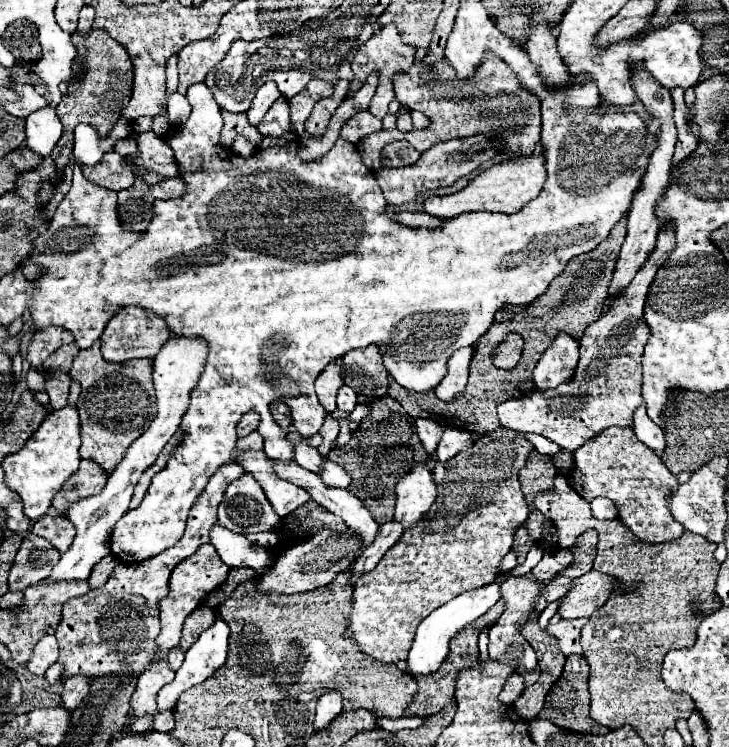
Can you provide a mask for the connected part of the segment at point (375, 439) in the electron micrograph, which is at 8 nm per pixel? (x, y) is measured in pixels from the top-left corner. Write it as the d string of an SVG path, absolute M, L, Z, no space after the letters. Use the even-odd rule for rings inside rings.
M389 395L373 399L371 403L367 403L367 407L371 409L369 415L361 421L359 429L351 435L349 443L343 447L337 447L337 451L331 451L331 461L339 463L349 475L351 475L351 485L349 491L361 499L361 503L371 511L373 519L383 525L389 519L393 519L393 509L395 509L395 485L397 481L411 471L411 467L415 467L417 463L429 461L427 451L423 449L419 435L415 431L415 419ZM383 409L391 409L395 411L395 423L381 423L383 419L379 419Z

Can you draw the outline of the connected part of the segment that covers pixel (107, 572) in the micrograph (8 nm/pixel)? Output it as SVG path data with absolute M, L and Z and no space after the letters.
M109 555L109 557L101 559L101 561L95 565L95 569L93 569L91 577L89 577L91 587L103 587L103 585L107 583L107 579L111 577L111 571L115 569L115 565L117 565L117 563L119 563L119 561L117 561L113 555Z

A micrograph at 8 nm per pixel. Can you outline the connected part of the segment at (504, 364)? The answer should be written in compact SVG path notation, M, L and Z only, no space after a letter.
M509 333L505 343L499 347L497 351L497 363L501 369L513 369L521 357L521 349L523 349L523 339L519 339L519 335Z

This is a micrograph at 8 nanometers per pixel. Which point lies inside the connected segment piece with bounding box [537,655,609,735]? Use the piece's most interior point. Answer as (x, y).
(567, 705)

